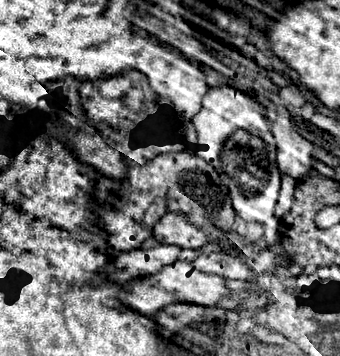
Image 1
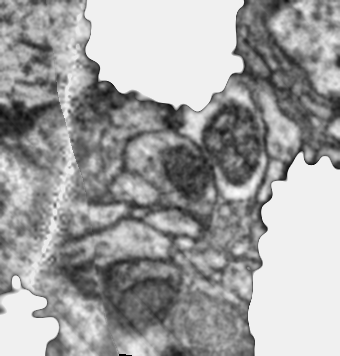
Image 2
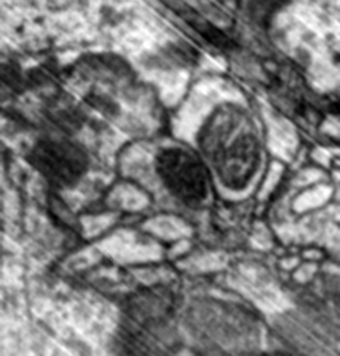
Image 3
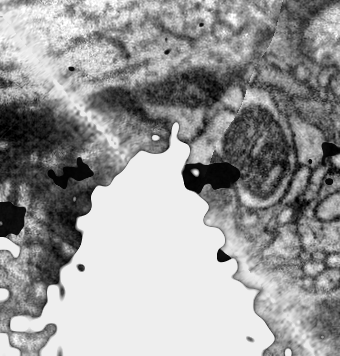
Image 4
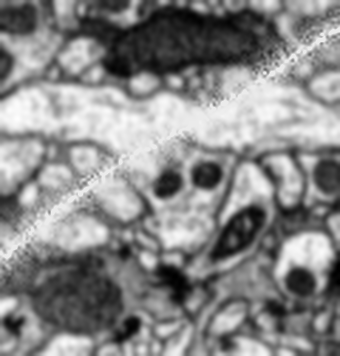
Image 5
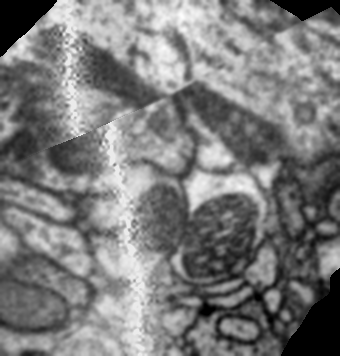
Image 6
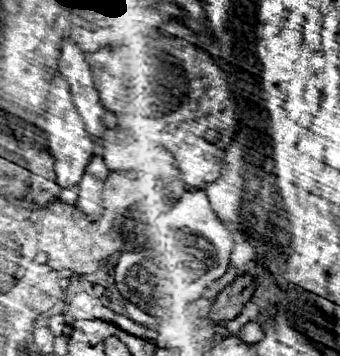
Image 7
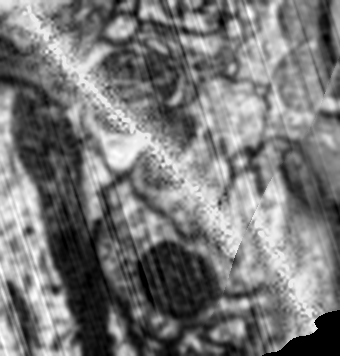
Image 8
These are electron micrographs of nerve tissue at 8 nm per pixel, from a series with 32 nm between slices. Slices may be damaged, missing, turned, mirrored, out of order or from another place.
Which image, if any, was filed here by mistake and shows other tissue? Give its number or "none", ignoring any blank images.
5

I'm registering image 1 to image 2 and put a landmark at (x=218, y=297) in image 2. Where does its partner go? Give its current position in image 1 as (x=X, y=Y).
(x=262, y=338)

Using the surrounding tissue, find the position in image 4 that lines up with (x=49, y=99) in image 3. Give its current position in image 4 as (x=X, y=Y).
(x=80, y=148)

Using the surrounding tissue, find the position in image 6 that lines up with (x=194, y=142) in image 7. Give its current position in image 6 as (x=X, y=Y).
(x=149, y=140)

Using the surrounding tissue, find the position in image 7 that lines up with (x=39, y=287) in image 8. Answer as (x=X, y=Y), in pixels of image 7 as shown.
(x=292, y=89)

